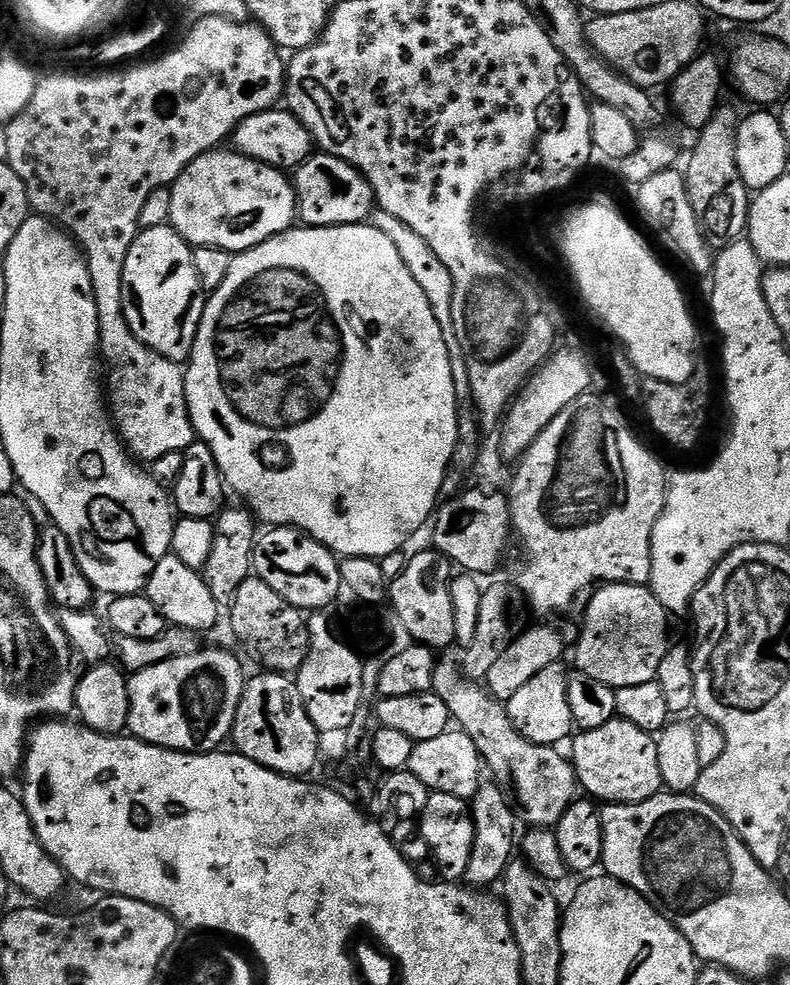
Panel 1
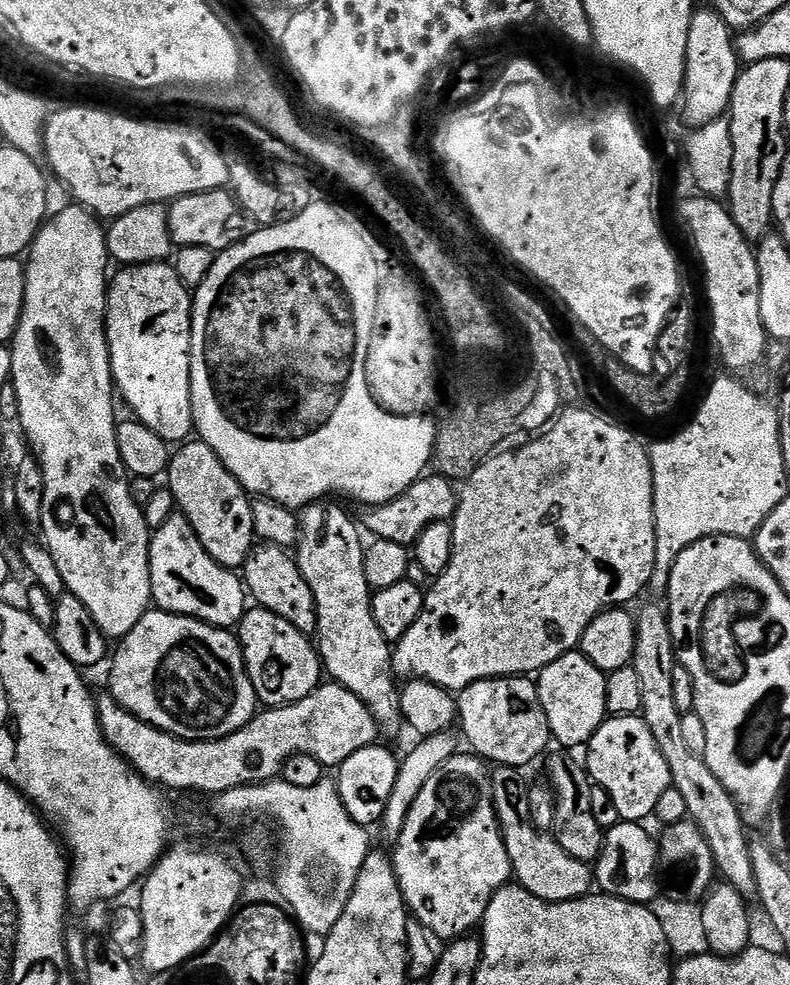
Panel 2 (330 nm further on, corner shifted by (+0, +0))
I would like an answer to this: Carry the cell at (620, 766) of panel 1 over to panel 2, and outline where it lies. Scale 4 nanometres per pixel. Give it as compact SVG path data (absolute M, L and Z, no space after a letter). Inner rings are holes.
M614 716L605 719L604 725L593 734L586 745L588 764L586 771L595 787L606 790L618 806L618 814L624 822L644 822L658 806L658 798L672 787L670 766L650 734L650 726L639 716Z

